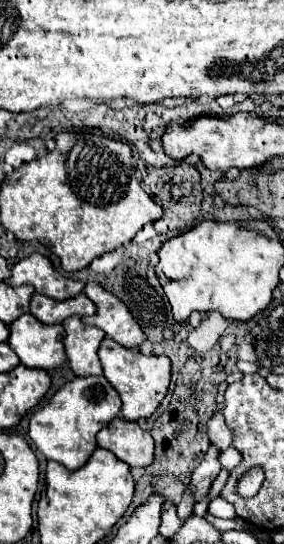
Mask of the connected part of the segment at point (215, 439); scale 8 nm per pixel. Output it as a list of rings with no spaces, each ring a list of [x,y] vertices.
[[[217,411],[211,417],[211,423],[209,423],[209,441],[213,445],[217,445],[219,451],[231,447],[231,443],[233,443],[233,433],[231,433],[231,429],[227,427],[227,423],[223,419],[223,411]]]

